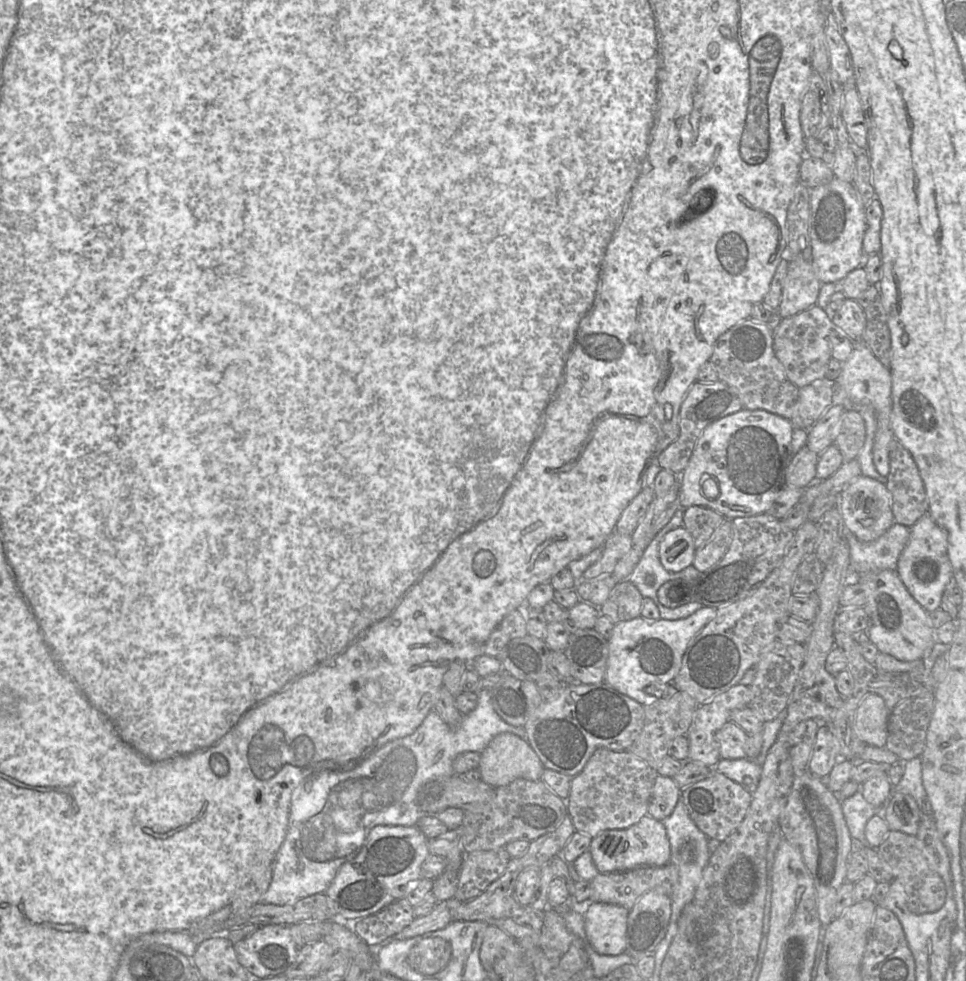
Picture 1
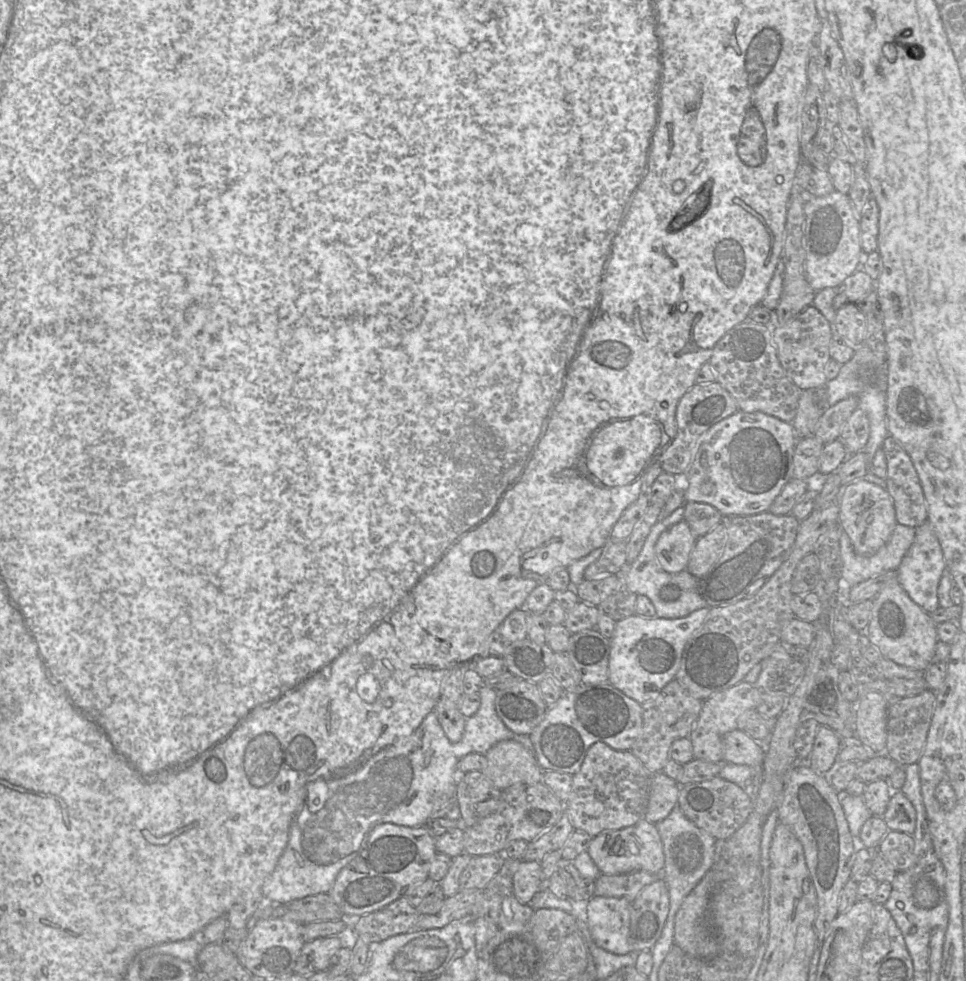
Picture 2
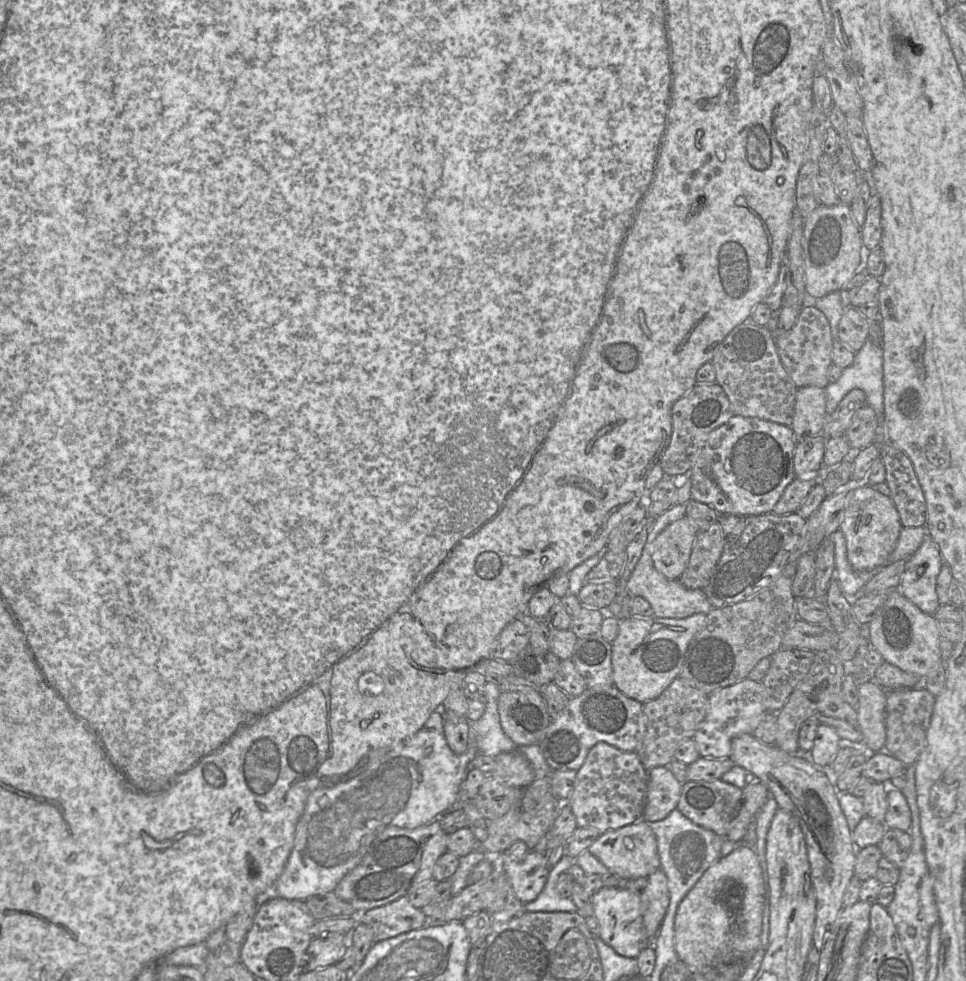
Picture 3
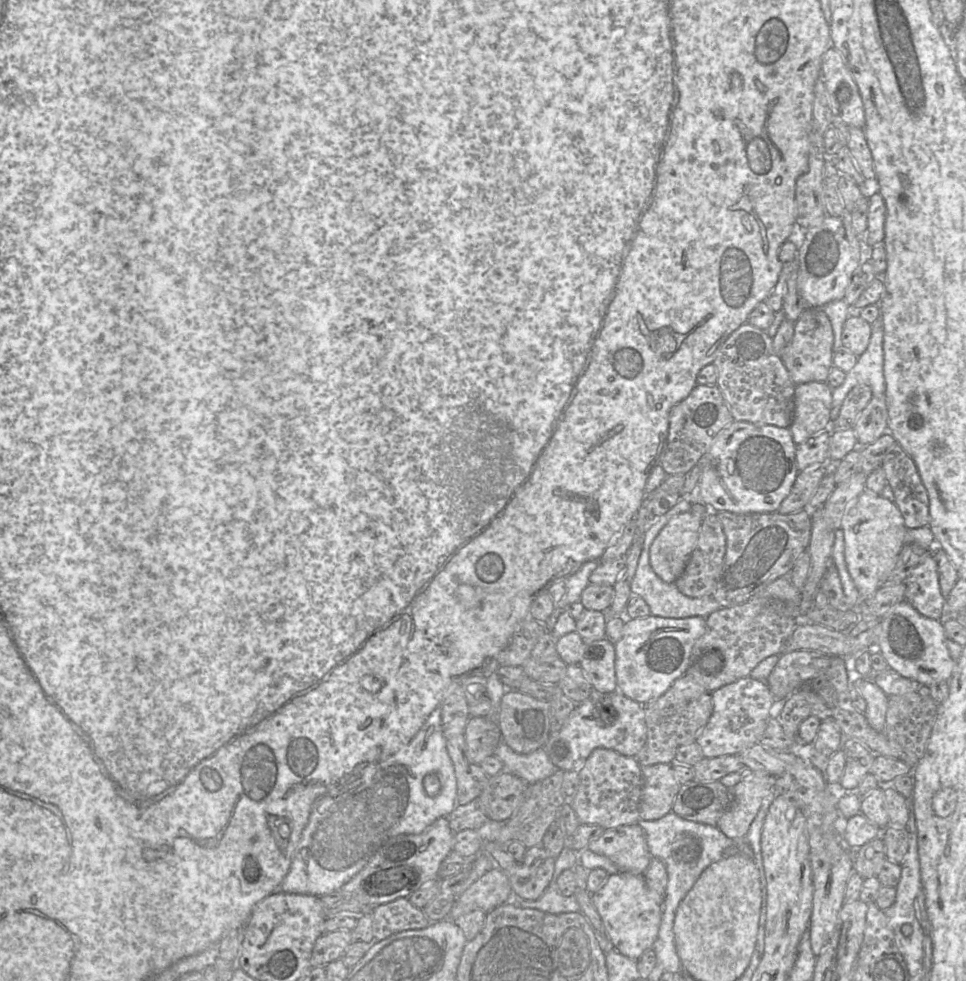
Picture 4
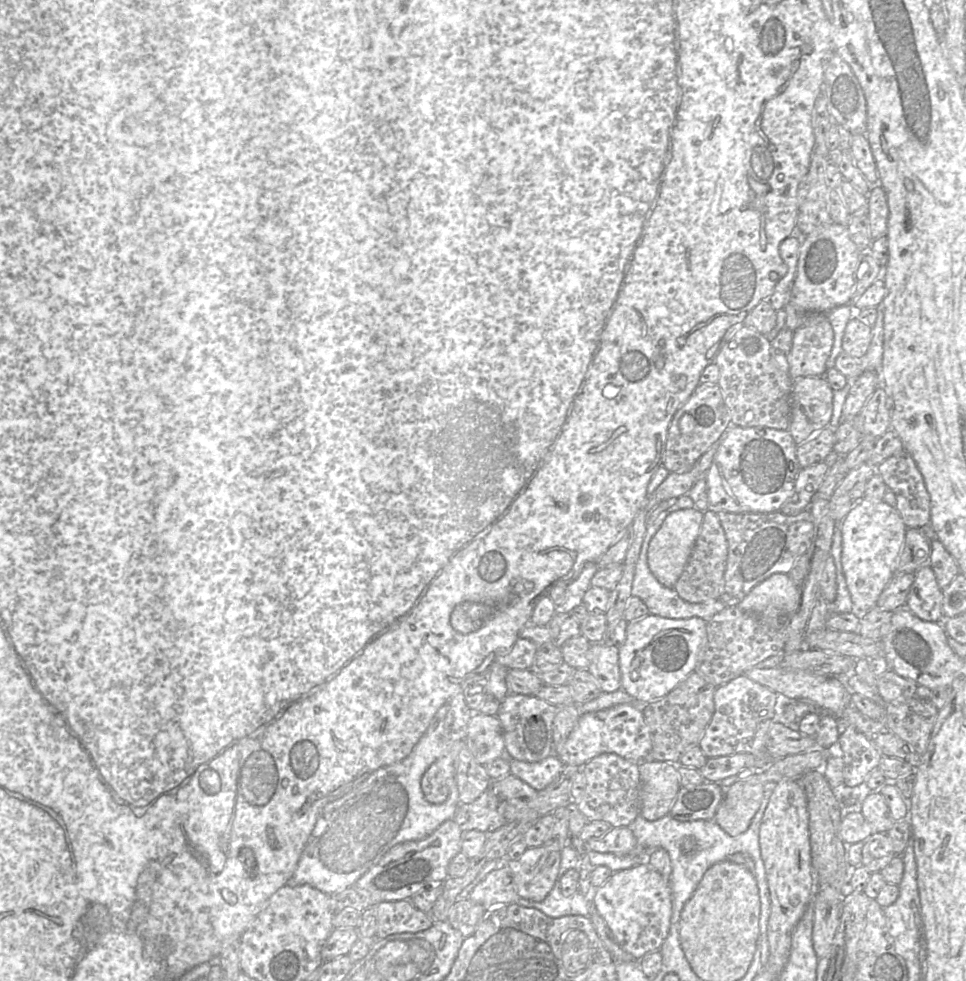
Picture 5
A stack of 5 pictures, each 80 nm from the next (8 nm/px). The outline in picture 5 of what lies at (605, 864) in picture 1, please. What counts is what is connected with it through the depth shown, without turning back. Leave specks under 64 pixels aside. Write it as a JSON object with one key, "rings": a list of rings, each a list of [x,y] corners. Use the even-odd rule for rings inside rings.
{"rings":[[[612,827],[602,837],[589,839],[587,844],[591,851],[613,853],[618,856],[628,855],[638,847],[637,840],[629,827]]]}

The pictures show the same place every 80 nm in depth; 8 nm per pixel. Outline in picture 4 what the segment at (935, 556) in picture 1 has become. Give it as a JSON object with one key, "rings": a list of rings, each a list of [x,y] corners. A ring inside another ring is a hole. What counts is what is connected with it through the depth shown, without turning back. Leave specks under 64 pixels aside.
{"rings":[[[932,552],[910,571],[904,583],[905,600],[922,616],[943,622],[945,598],[939,587],[937,562]]]}

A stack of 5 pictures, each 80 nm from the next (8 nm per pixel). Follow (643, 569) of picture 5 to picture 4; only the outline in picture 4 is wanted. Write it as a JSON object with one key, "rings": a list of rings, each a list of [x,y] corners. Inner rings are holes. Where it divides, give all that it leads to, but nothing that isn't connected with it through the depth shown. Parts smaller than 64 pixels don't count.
{"rings":[[[680,499],[675,506],[668,510],[665,514],[660,516],[658,520],[652,524],[642,536],[642,552],[639,557],[638,565],[635,575],[631,583],[632,596],[641,597],[650,609],[652,616],[658,616],[663,618],[683,619],[688,617],[702,617],[707,618],[714,611],[719,610],[720,605],[713,599],[712,596],[704,596],[700,598],[690,598],[683,595],[675,583],[666,583],[661,580],[655,572],[652,570],[649,562],[649,550],[652,542],[667,524],[667,522],[676,515],[681,513],[690,512],[691,503],[685,499]]]}

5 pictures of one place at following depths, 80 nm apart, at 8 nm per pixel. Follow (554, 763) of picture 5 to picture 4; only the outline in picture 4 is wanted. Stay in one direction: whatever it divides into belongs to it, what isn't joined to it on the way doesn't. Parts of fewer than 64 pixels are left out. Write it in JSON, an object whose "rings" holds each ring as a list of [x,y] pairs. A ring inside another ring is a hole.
{"rings":[[[501,741],[493,755],[501,760],[504,771],[519,777],[528,785],[550,777],[559,770],[543,748],[529,754],[518,754]]]}

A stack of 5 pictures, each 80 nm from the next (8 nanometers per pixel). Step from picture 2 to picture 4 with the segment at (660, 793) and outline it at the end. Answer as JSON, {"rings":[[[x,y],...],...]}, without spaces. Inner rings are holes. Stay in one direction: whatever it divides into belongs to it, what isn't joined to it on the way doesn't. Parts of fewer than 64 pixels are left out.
{"rings":[[[654,764],[641,767],[643,788],[640,800],[640,819],[658,820],[672,812],[680,784],[672,764]]]}

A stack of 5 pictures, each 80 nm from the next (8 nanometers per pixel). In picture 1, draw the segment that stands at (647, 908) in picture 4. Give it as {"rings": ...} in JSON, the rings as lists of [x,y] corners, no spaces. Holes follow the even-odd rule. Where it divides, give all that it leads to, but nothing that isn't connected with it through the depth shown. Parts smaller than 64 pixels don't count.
{"rings":[[[589,902],[583,915],[587,939],[601,955],[619,955],[626,950],[629,910],[609,903]]]}

